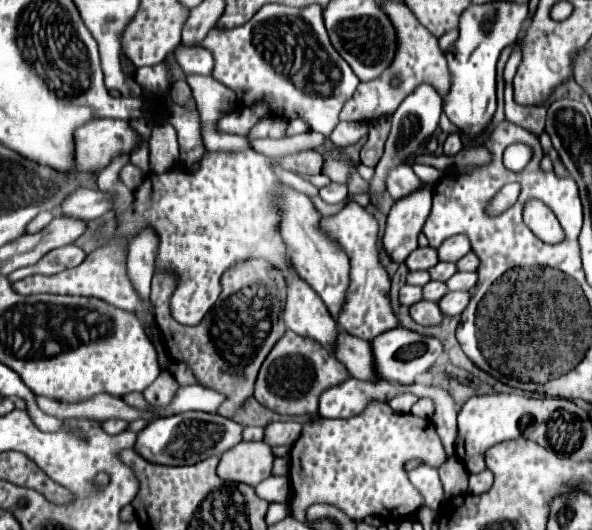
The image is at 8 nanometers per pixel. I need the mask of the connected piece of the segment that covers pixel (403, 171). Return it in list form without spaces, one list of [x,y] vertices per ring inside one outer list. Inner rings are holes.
[[[401,164],[397,168],[393,168],[389,172],[389,178],[387,178],[387,192],[391,194],[393,200],[401,198],[401,196],[407,196],[407,192],[413,192],[415,188],[423,188],[423,182],[413,170],[409,164]]]

